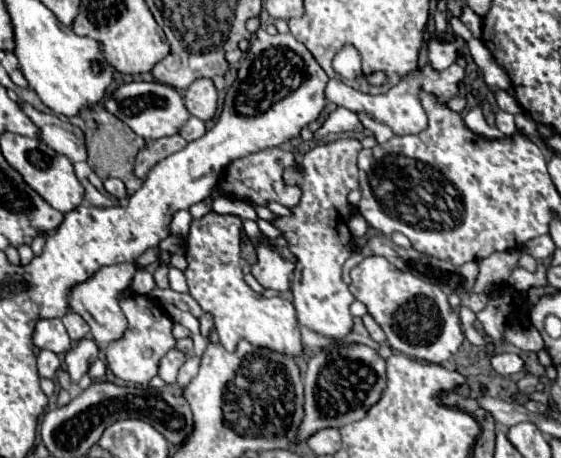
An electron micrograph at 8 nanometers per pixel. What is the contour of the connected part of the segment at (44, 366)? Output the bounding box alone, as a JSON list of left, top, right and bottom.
[37,351,61,379]

